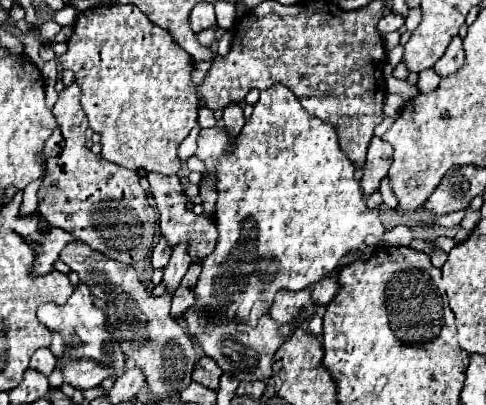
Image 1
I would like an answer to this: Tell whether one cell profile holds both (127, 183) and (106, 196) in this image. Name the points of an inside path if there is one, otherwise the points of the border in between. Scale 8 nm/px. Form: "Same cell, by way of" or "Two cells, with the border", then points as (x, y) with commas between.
Same cell, by way of (116, 179)

